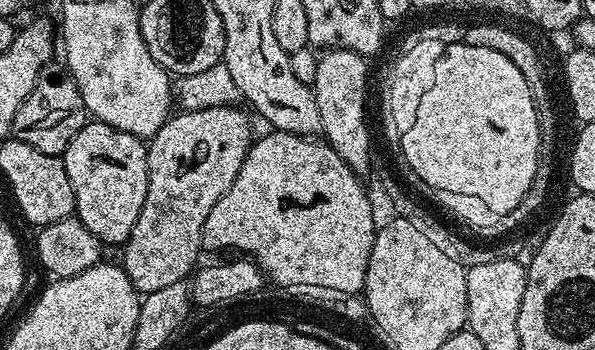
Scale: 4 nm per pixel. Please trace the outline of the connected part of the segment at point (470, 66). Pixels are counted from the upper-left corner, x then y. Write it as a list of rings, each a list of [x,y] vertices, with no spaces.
[[[467,44],[450,45],[450,52],[446,52],[446,60],[442,60],[439,67],[439,78],[435,83],[434,91],[430,92],[430,96],[417,111],[418,125],[416,130],[411,131],[412,139],[406,144],[407,151],[401,157],[404,164],[414,168],[414,172],[427,184],[430,188],[442,194],[466,195],[472,194],[479,197],[484,202],[484,206],[488,211],[495,209],[507,209],[510,213],[519,206],[521,200],[528,194],[529,187],[532,186],[533,176],[537,170],[537,154],[540,150],[541,130],[538,125],[537,106],[534,103],[534,95],[531,92],[530,84],[524,78],[524,74],[520,74],[520,70],[516,70],[516,66],[512,66],[512,62],[508,62],[508,58],[504,58],[504,54],[500,54],[496,50],[488,50],[488,46],[468,46]]]

